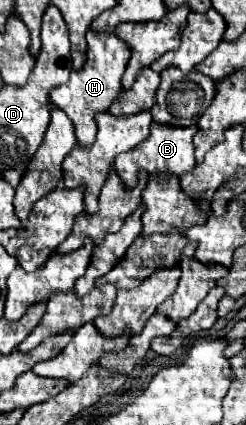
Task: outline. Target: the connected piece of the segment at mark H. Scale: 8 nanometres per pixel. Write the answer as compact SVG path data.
M89 29L85 39L87 39L87 59L83 69L71 71L69 83L65 83L63 87L55 87L51 91L53 105L65 111L73 121L79 145L91 145L95 141L95 133L97 133L95 113L109 109L113 99L119 95L121 77L131 55L131 49L127 49L127 43L123 43L117 35L95 35L95 31Z

